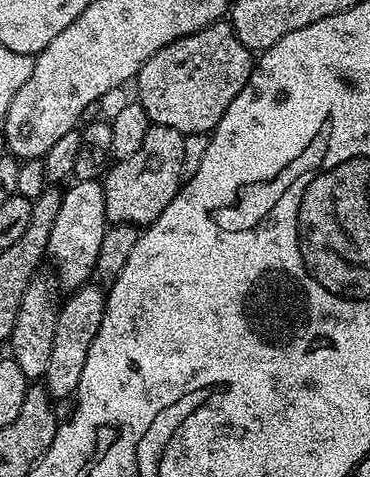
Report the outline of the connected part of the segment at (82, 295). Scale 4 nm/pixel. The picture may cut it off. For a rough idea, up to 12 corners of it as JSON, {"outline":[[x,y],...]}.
{"outline":[[89,283],[59,302],[42,384],[73,396],[102,327],[106,293]]}

